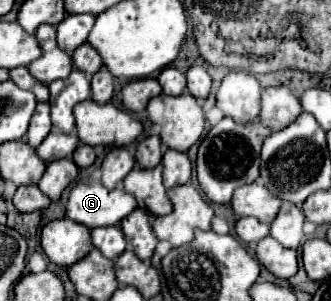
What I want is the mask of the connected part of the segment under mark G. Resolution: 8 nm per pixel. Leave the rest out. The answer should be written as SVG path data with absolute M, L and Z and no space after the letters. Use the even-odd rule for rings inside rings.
M100 178L74 184L66 204L66 216L88 228L116 226L136 208L136 198L124 188L108 190Z

